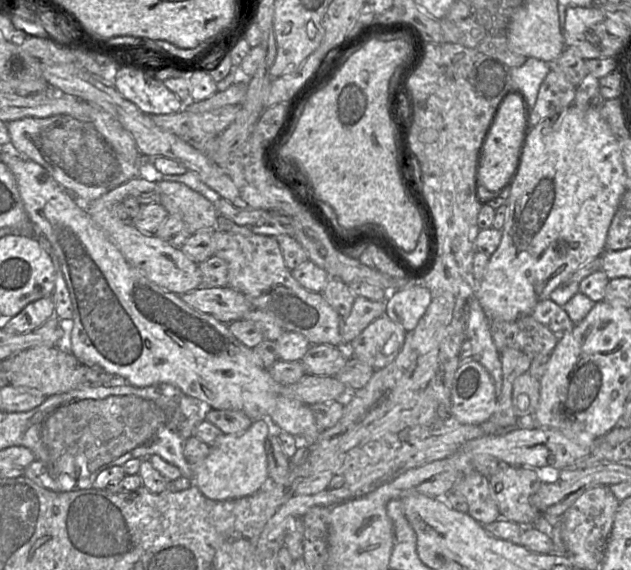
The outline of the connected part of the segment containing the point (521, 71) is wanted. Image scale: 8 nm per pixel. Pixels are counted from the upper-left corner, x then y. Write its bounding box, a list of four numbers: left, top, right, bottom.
[510,57,551,108]

